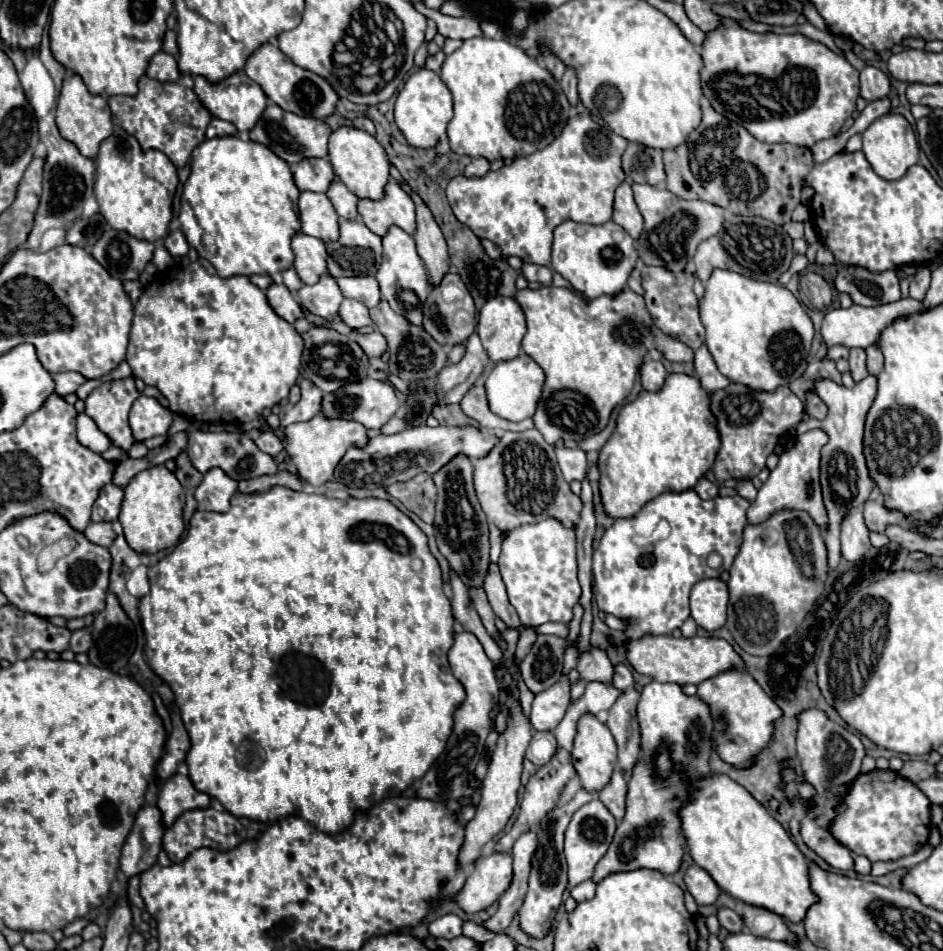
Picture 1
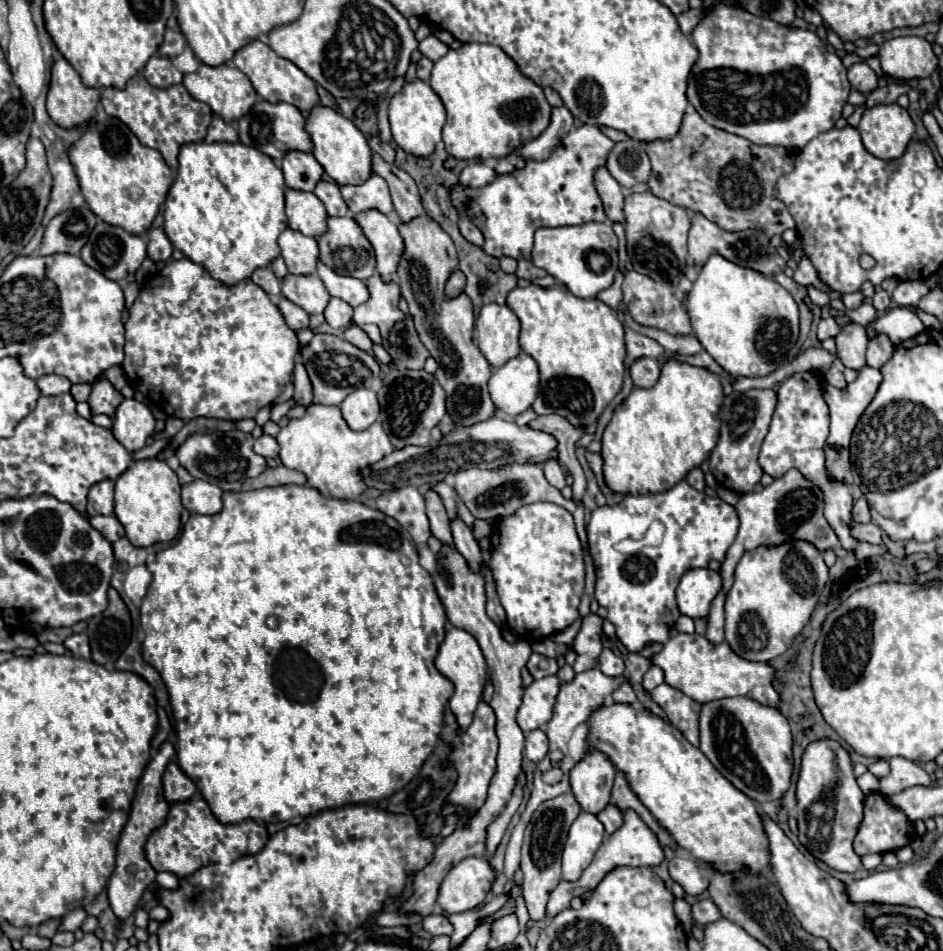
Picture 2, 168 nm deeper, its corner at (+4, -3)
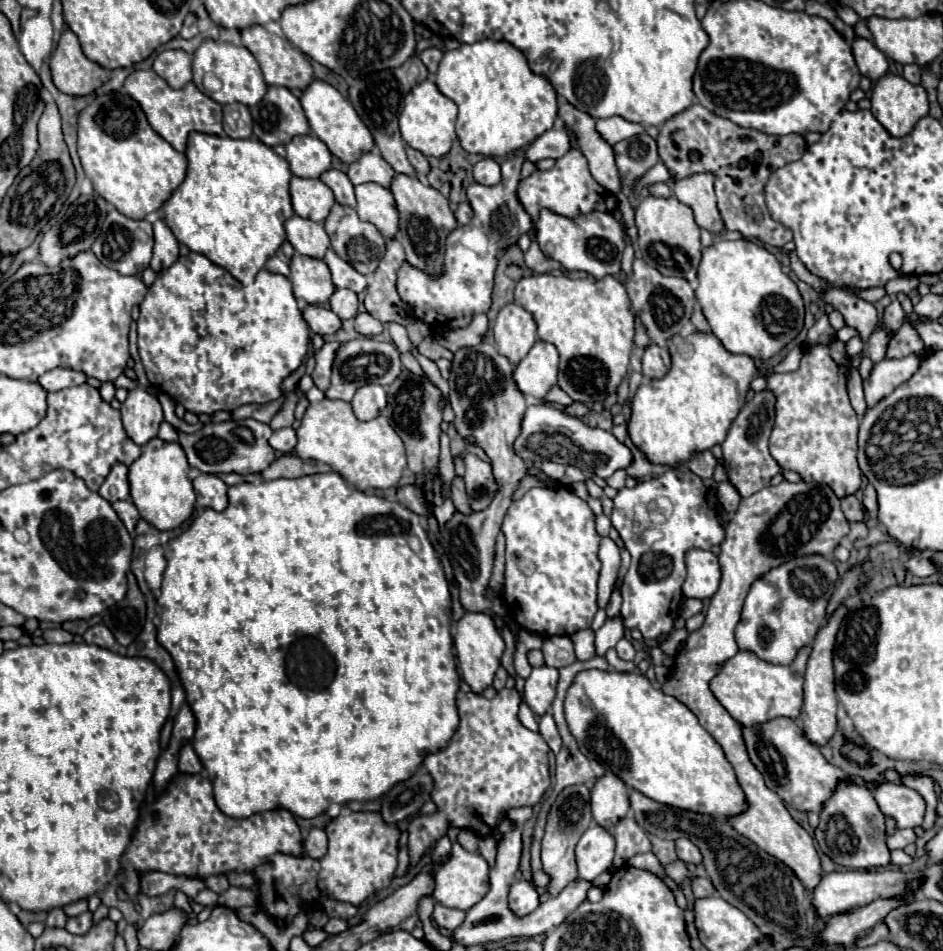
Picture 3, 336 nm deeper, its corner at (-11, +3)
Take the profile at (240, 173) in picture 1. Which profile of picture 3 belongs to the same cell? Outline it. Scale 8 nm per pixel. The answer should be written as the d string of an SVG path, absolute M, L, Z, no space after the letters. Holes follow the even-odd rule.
M192 133L188 137L188 173L184 183L164 203L166 225L172 229L176 239L188 245L192 251L202 253L212 263L224 267L242 285L250 285L264 263L276 255L280 245L286 241L284 223L294 215L290 201L290 167L272 147L258 139L232 139L206 133Z

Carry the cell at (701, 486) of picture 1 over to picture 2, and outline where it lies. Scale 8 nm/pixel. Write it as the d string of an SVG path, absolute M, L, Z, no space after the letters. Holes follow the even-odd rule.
M695 467L695 469L691 469L687 475L685 475L685 481L693 487L693 489L697 489L697 491L703 491L705 489L705 481L703 481L703 471L699 469L699 467Z

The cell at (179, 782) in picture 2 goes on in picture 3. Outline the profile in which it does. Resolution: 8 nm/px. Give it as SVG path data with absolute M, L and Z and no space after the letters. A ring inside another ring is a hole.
M192 743L184 745L184 749L180 751L178 769L180 769L180 773L202 773L202 763L200 763L200 759L194 753Z

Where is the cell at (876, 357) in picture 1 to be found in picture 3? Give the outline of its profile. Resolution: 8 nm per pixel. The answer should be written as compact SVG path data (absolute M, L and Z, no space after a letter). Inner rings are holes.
M904 323L900 329L890 333L890 341L886 347L888 359L902 359L912 353L924 353L924 345L920 345L920 337L916 337L916 329Z

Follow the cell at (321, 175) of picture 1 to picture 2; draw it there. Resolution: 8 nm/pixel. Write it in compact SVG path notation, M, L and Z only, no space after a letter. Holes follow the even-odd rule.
M287 151L281 169L285 175L285 185L299 191L313 191L323 175L319 161L311 153L303 151Z

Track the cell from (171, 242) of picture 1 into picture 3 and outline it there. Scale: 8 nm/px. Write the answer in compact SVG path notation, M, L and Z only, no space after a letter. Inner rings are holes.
M158 219L154 223L154 241L156 241L154 243L154 257L152 257L150 267L154 271L168 269L180 257L180 251L178 251L178 239L174 237L170 227L162 219Z

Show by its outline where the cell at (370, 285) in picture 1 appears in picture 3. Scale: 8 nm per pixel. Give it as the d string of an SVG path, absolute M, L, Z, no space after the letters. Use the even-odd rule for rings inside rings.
M334 249L326 251L324 263L330 267L332 271L332 281L336 287L340 289L352 289L354 293L362 293L368 287L368 279L366 275L358 273L352 265L348 265L344 259L340 259Z

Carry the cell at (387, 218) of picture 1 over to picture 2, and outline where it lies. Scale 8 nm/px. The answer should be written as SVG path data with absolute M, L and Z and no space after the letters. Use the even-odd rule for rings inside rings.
M375 173L361 185L341 185L341 197L345 199L351 213L365 211L369 207L373 207L385 215L393 213L393 203L389 199L387 183L385 183L385 179L381 179Z

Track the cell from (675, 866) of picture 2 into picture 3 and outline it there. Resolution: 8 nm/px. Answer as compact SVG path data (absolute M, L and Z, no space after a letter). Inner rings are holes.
M682 837L682 839L676 841L676 853L678 853L678 859L684 861L686 865L688 863L694 863L694 865L700 865L702 863L700 849L696 849L696 845L692 841L688 841L686 837Z

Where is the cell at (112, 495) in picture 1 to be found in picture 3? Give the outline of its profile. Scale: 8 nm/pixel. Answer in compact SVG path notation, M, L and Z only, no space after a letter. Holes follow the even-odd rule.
M114 465L110 475L106 477L106 481L102 483L100 491L98 491L108 503L116 503L116 501L124 501L130 499L130 489L128 489L128 467L126 465Z

